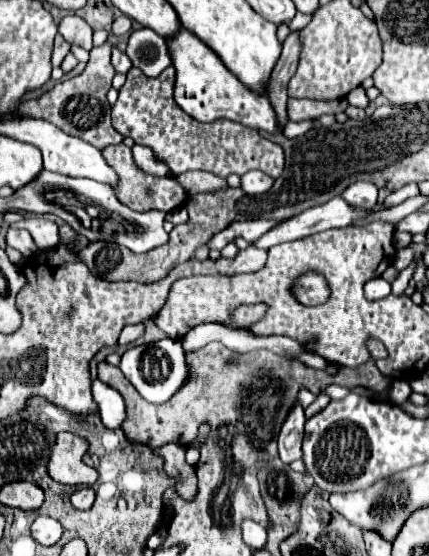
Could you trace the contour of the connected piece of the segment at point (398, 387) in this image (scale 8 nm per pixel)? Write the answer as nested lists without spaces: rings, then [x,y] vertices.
[[[395,380],[390,388],[390,401],[396,405],[401,405],[409,398],[411,393],[412,388],[407,381]]]

